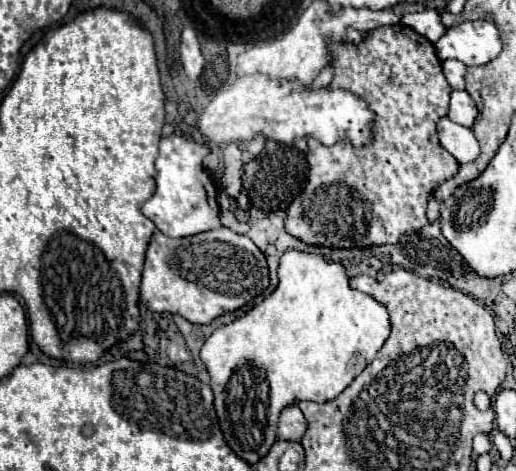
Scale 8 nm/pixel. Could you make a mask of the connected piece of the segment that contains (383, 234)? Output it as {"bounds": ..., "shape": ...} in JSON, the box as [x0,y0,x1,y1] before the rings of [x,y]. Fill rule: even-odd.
{"bounds":[285,24,459,248],"shape":[[[403,24],[375,28],[363,42],[339,44],[339,48],[331,48],[331,54],[335,68],[331,86],[345,88],[357,96],[363,96],[369,108],[377,114],[375,144],[371,144],[371,148],[351,148],[351,144],[343,142],[327,148],[315,140],[307,140],[309,182],[287,208],[285,228],[291,236],[315,246],[361,248],[367,244],[395,244],[403,234],[415,232],[427,224],[427,196],[459,168],[457,160],[439,144],[435,130],[439,118],[447,114],[451,86],[441,72],[441,60],[433,44]],[[359,198],[365,200],[367,206],[359,206]]]}

